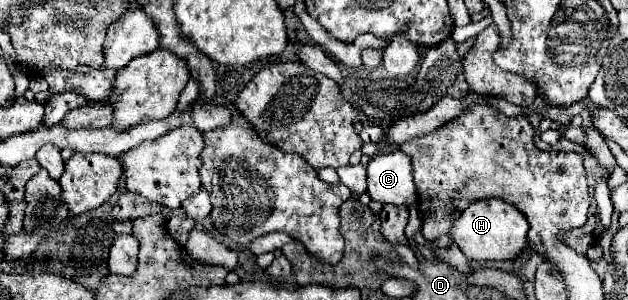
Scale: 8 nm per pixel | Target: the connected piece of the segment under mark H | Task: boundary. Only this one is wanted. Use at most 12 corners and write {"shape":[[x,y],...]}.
{"shape":[[503,199],[471,203],[453,241],[475,261],[515,259],[529,223]]}

